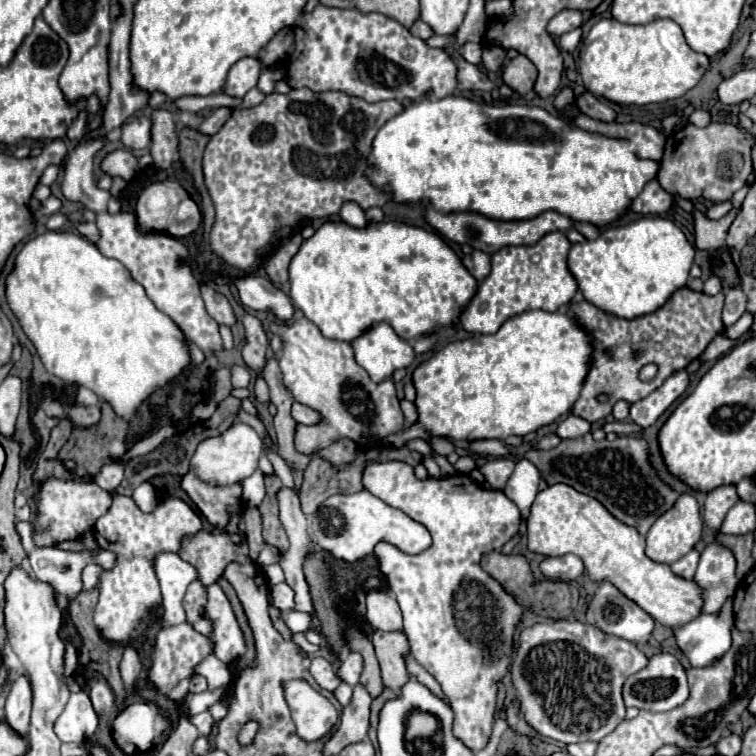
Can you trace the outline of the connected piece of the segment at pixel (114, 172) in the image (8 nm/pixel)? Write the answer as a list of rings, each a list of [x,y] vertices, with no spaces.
[[[117,149],[109,155],[105,155],[105,159],[101,161],[101,171],[111,177],[121,177],[125,181],[131,181],[135,177],[135,173],[139,171],[137,157],[127,149]]]

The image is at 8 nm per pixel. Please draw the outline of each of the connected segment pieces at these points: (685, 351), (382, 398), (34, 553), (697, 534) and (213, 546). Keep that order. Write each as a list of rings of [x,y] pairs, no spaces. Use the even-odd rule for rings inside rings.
[[[689,287],[677,289],[671,295],[671,299],[663,307],[659,307],[655,313],[635,317],[635,319],[611,317],[587,301],[571,303],[569,309],[573,311],[575,323],[593,337],[591,365],[583,381],[581,395],[573,403],[573,409],[571,409],[571,415],[581,417],[589,423],[597,423],[603,417],[611,415],[611,405],[615,405],[615,401],[635,403],[647,397],[671,373],[685,369],[693,359],[697,359],[705,351],[709,341],[717,333],[723,331],[723,321],[721,321],[723,293],[709,297]],[[635,347],[643,347],[643,355],[635,357],[633,355]],[[649,363],[655,363],[659,367],[657,375],[651,381],[639,381],[639,369],[643,369],[643,365],[649,365]],[[599,393],[609,393],[611,395],[609,401],[599,403],[597,401]]]
[[[303,315],[295,317],[287,325],[271,325],[271,331],[285,341],[285,347],[281,351],[281,357],[279,357],[279,367],[283,371],[283,383],[293,393],[295,401],[315,409],[323,417],[323,421],[319,421],[319,425],[297,425],[295,427],[295,449],[297,449],[297,453],[313,453],[313,451],[329,447],[331,443],[335,443],[339,439],[351,439],[357,443],[361,439],[367,439],[367,443],[383,443],[385,437],[389,437],[393,433],[401,433],[407,429],[409,423],[405,421],[403,411],[399,407],[399,399],[397,399],[393,379],[387,377],[387,381],[381,381],[381,383],[371,381],[367,371],[357,365],[357,361],[353,357],[351,343],[323,337],[323,333]]]
[[[17,521],[17,533],[19,533],[21,541],[23,541],[23,547],[25,547],[25,553],[27,553],[27,563],[29,563],[29,567],[31,567],[31,573],[33,573],[35,577],[39,577],[41,581],[51,583],[51,585],[55,587],[55,591],[57,591],[59,595],[67,597],[67,599],[75,597],[75,595],[83,589],[83,585],[81,585],[81,569],[83,569],[87,563],[97,563],[97,565],[101,565],[103,569],[113,569],[113,567],[115,567],[115,561],[117,561],[115,553],[111,553],[111,551],[99,551],[97,555],[91,555],[91,553],[87,553],[87,551],[83,551],[83,553],[71,553],[71,551],[63,551],[63,549],[57,549],[57,547],[39,549],[39,547],[33,545],[30,522]]]
[[[681,495],[679,501],[675,503],[673,509],[669,509],[665,515],[661,515],[653,527],[647,533],[647,557],[657,561],[657,563],[665,563],[671,565],[675,563],[679,557],[687,555],[695,543],[701,539],[701,529],[703,529],[703,521],[699,515],[699,505],[697,499],[693,495]]]
[[[201,529],[199,533],[183,537],[179,557],[197,569],[203,585],[209,585],[223,575],[223,569],[231,561],[249,561],[249,549],[241,535],[207,533]]]

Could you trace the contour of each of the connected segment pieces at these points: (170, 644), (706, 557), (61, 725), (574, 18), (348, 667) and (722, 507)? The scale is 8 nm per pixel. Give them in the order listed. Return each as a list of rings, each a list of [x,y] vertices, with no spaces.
[[[181,623],[175,627],[163,627],[155,637],[151,667],[149,667],[149,681],[155,685],[155,689],[161,695],[167,695],[175,685],[179,685],[183,679],[195,675],[195,667],[213,653],[211,641],[197,633],[189,623]]]
[[[719,543],[707,545],[701,553],[699,567],[693,579],[701,589],[701,611],[717,613],[723,607],[723,601],[727,601],[727,597],[735,593],[739,583],[735,577],[735,557]]]
[[[79,691],[71,693],[69,703],[55,721],[55,733],[65,743],[83,743],[97,729],[97,715],[89,701],[89,695]]]
[[[563,9],[563,11],[559,11],[559,13],[549,21],[547,31],[549,31],[551,35],[557,35],[557,37],[559,37],[559,35],[563,35],[563,33],[579,27],[581,23],[583,23],[583,13],[581,13],[581,11],[577,11],[577,9]]]
[[[349,653],[345,655],[345,659],[339,663],[339,669],[337,669],[337,677],[347,683],[347,685],[357,685],[359,683],[359,675],[363,671],[363,659],[359,653]]]
[[[723,485],[723,487],[717,487],[713,491],[707,493],[707,499],[705,499],[705,505],[703,505],[703,519],[705,519],[705,525],[711,527],[711,529],[719,529],[727,511],[739,501],[737,493],[735,493],[735,485]]]

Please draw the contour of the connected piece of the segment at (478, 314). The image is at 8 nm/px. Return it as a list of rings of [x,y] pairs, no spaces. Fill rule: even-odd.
[[[561,231],[547,233],[539,243],[531,247],[503,247],[491,255],[491,273],[479,283],[475,297],[461,313],[461,327],[469,333],[495,333],[509,317],[527,309],[557,311],[567,305],[575,291],[577,281],[567,269],[567,253],[571,249],[569,239]],[[531,255],[541,255],[539,263],[531,261]]]

